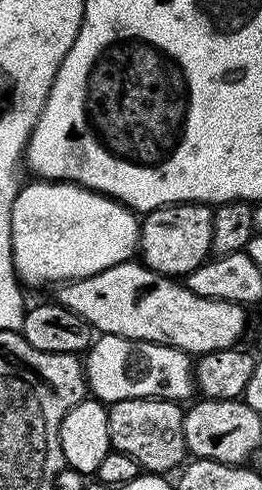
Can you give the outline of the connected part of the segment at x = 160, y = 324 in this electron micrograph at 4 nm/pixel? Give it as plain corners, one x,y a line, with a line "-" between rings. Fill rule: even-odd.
130,259
95,275
56,286
56,304
75,311
98,334
123,335
136,341
170,345
190,355
231,349
245,333
242,306
219,299
203,299
180,280
151,271
140,260

